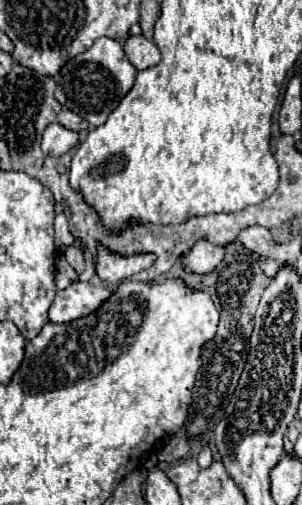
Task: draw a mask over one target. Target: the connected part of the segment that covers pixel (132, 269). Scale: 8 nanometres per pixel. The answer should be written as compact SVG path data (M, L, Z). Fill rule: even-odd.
M98 245L96 251L96 275L108 283L116 285L134 273L148 269L156 261L154 253L134 253L134 255L120 255L104 245Z

